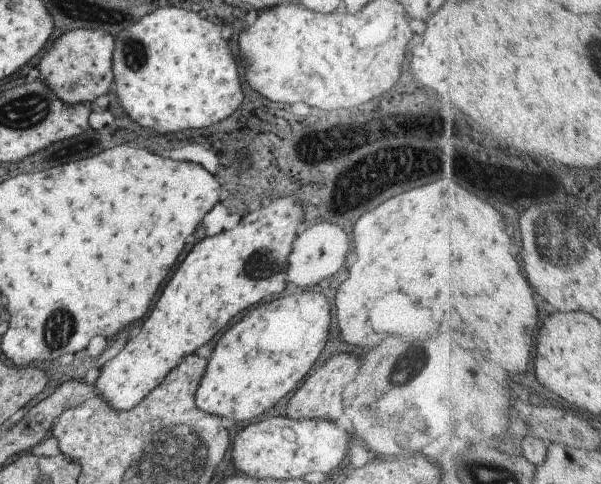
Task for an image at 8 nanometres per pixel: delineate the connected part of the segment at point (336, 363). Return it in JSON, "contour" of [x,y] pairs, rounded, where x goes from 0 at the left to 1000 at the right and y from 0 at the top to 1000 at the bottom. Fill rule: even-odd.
{"contour":[[[576,727],[556,731],[539,752],[522,760],[522,769],[502,789],[502,798],[489,806],[478,831],[476,857],[488,866],[537,864],[559,870],[571,853],[569,826],[566,826],[569,802],[576,789],[582,789],[589,781],[592,764],[596,764],[596,740],[589,731],[576,731]]]}

